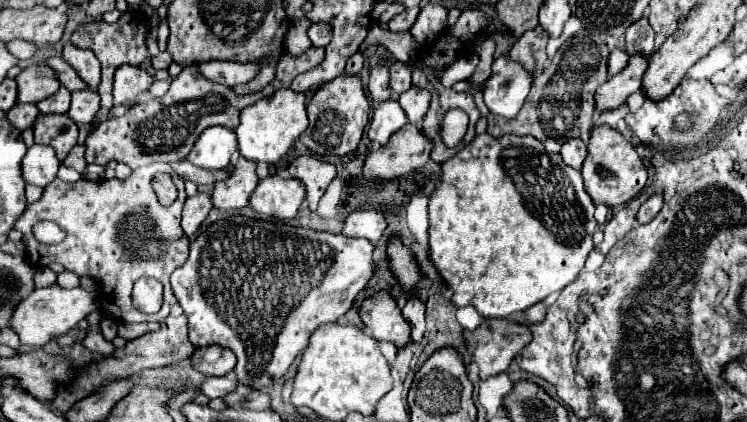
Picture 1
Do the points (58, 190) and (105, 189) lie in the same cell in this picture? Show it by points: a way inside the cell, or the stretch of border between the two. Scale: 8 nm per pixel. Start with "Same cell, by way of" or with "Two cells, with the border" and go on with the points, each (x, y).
Same cell, by way of (54, 205), (105, 190)

